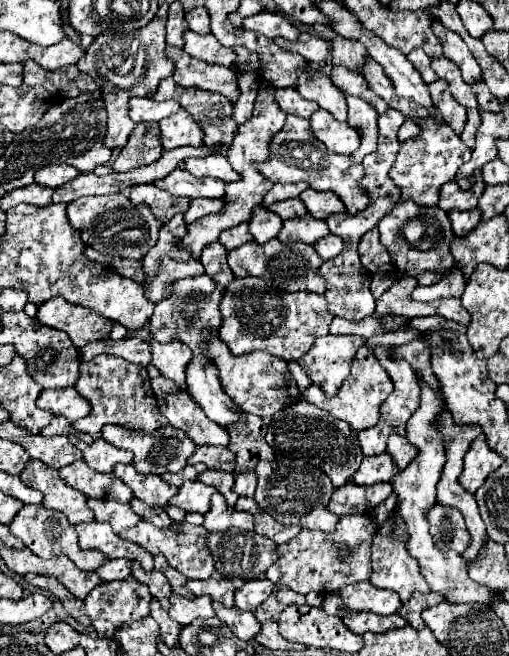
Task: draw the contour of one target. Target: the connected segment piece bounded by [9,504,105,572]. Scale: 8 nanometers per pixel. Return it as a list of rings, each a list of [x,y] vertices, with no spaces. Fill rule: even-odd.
[[[35,504],[35,506],[25,506],[19,516],[15,516],[15,520],[9,524],[11,532],[25,542],[25,546],[39,558],[53,558],[53,556],[67,556],[75,562],[75,566],[79,570],[85,570],[85,572],[93,572],[97,570],[99,566],[103,566],[105,562],[105,556],[101,552],[83,552],[77,544],[77,530],[75,526],[61,514],[61,512],[55,512],[55,510],[49,510],[45,508],[43,504]]]

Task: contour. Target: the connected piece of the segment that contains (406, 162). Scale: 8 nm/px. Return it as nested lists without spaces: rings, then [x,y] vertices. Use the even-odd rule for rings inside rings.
[[[427,116],[419,122],[419,126],[421,134],[401,144],[389,176],[401,188],[403,200],[413,200],[423,206],[435,206],[439,200],[439,188],[455,178],[459,166],[471,158],[471,150],[455,132],[451,132],[451,128],[445,128],[445,124],[437,124],[435,116]]]

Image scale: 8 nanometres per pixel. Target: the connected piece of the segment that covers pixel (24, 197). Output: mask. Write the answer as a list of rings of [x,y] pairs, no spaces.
[[[31,184],[31,186],[27,186],[27,188],[17,188],[17,190],[13,190],[13,196],[17,196],[15,202],[25,202],[25,204],[41,206],[41,208],[51,204],[51,194],[53,194],[51,188],[43,188],[43,186],[39,186],[39,184]]]

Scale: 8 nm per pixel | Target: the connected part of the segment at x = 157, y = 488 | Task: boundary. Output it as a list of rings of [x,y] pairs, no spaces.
[[[117,464],[115,466],[115,476],[119,480],[123,480],[131,490],[133,496],[143,500],[149,506],[161,506],[165,508],[169,504],[169,500],[175,496],[177,486],[165,484],[159,476],[155,474],[139,474],[131,464]]]

